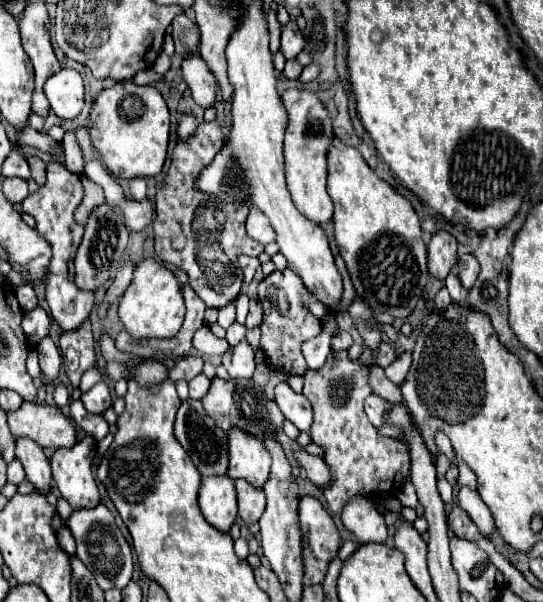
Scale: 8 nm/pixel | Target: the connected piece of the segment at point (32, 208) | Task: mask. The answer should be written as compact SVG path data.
M59 160L47 164L47 182L23 200L23 212L35 218L35 230L39 232L39 236L43 236L49 242L53 250L43 286L45 286L47 304L51 308L51 316L53 320L59 322L63 330L79 328L93 310L93 294L77 288L75 270L73 270L75 252L79 248L79 240L83 238L83 226L75 222L75 210L81 204L81 200L83 200L83 186L79 174L69 172L65 164L61 164Z

